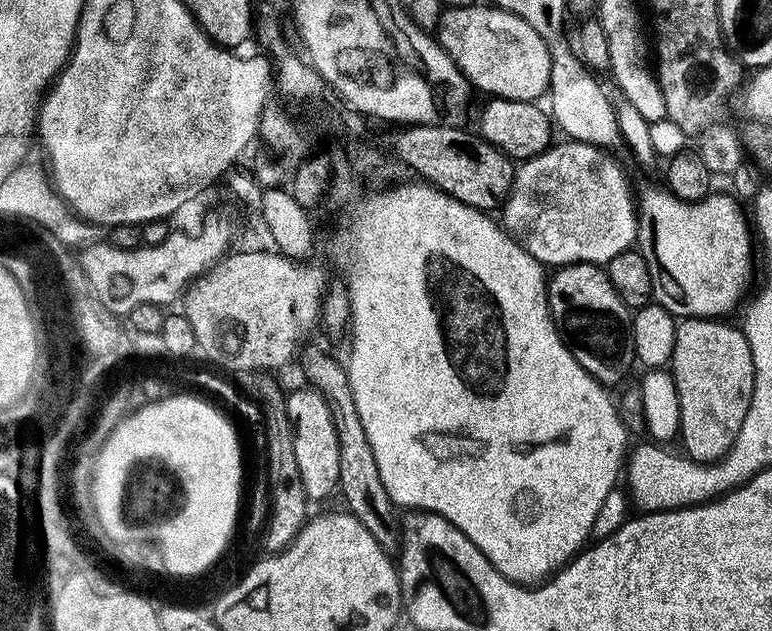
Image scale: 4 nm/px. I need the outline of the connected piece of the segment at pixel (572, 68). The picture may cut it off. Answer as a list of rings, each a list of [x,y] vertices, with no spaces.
[[[553,63],[550,74],[550,97],[552,108],[550,116],[553,121],[560,123],[560,128],[565,137],[581,140],[587,144],[596,144],[605,150],[615,149],[615,144],[621,143],[619,123],[616,120],[615,110],[600,89],[600,84],[595,80],[593,73],[589,72],[583,64]]]

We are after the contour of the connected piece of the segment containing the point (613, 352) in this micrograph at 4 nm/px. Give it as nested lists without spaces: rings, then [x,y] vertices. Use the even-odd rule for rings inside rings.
[[[566,264],[555,269],[556,273],[548,276],[548,305],[552,320],[564,345],[578,358],[582,370],[586,370],[598,383],[605,386],[623,385],[624,375],[634,365],[632,350],[632,312],[618,298],[618,290],[610,282],[607,271],[598,264]]]

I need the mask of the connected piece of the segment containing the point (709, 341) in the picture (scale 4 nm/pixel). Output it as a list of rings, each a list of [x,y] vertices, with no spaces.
[[[684,318],[676,325],[670,371],[678,386],[680,434],[683,451],[691,459],[710,464],[734,446],[742,418],[750,410],[754,390],[754,362],[748,337],[739,327],[720,318]]]

